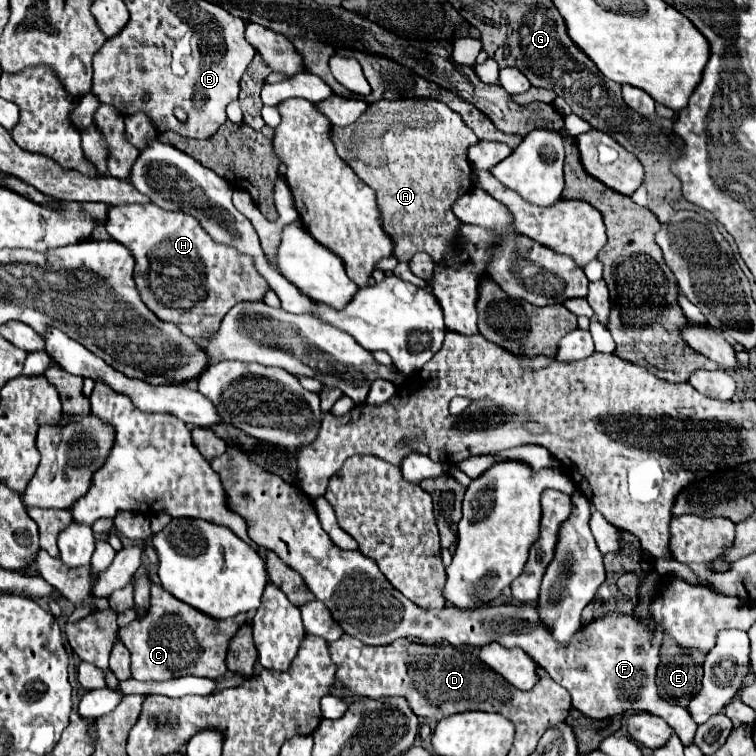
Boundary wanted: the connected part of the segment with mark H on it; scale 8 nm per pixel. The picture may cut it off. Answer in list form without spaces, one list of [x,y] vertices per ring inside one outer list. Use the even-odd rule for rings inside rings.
[[[153,203],[113,207],[107,217],[105,229],[111,237],[119,237],[121,243],[143,243],[143,251],[135,253],[135,261],[137,261],[135,283],[137,283],[141,301],[145,305],[149,305],[149,309],[157,317],[161,317],[161,321],[177,325],[183,335],[187,335],[195,341],[217,331],[221,317],[225,317],[225,313],[235,303],[259,301],[259,299],[263,299],[265,291],[269,289],[269,285],[257,273],[251,257],[245,257],[225,245],[213,243],[213,239],[197,225],[197,219],[193,219],[185,213],[169,213],[163,209],[157,209],[157,205],[153,205]]]

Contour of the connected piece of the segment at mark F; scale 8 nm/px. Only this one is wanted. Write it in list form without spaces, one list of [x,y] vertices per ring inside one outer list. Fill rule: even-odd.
[[[227,449],[221,457],[213,459],[211,467],[223,481],[229,507],[247,521],[249,537],[259,547],[275,551],[291,569],[295,569],[315,599],[331,611],[333,619],[347,635],[369,645],[389,645],[399,637],[407,637],[425,645],[451,643],[453,647],[481,647],[497,641],[505,647],[521,647],[551,675],[551,679],[569,691],[573,707],[587,717],[607,719],[629,709],[649,711],[663,717],[679,735],[683,745],[693,743],[697,723],[689,711],[667,703],[657,695],[655,671],[663,639],[659,629],[649,631],[633,615],[609,613],[607,617],[595,619],[579,629],[569,647],[561,647],[555,645],[549,633],[539,625],[537,611],[531,605],[477,609],[459,609],[449,605],[443,609],[423,611],[389,585],[373,559],[365,557],[361,551],[345,551],[337,547],[323,531],[313,501],[295,485],[265,471],[237,449]]]

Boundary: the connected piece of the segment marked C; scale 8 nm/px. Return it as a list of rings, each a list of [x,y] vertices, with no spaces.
[[[151,583],[151,607],[147,615],[121,629],[121,641],[131,651],[131,673],[139,681],[171,681],[185,675],[217,679],[227,673],[225,655],[235,631],[251,621],[253,613],[229,619],[213,619],[183,601],[177,601],[161,585]]]

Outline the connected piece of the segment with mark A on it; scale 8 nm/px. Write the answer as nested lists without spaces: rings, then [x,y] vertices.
[[[395,99],[377,101],[367,107],[367,111],[347,127],[333,127],[333,143],[337,153],[351,165],[361,181],[365,181],[377,193],[377,203],[381,205],[385,231],[395,241],[395,257],[399,261],[411,261],[419,251],[425,251],[433,261],[443,261],[459,253],[457,233],[461,227],[459,217],[453,213],[453,203],[475,189],[473,167],[467,161],[467,149],[477,145],[477,135],[465,125],[461,115],[453,113],[445,103],[435,99]]]

